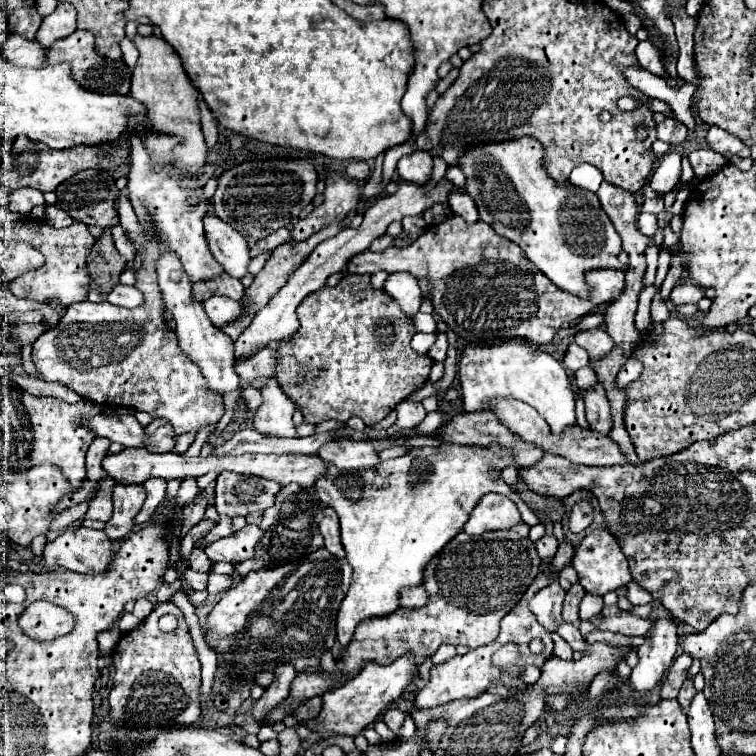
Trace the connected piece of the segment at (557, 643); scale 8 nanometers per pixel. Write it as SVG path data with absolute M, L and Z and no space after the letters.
M552 634L552 640L554 640L554 650L552 654L560 660L570 660L572 658L572 648L566 644L564 638L560 638L558 634Z

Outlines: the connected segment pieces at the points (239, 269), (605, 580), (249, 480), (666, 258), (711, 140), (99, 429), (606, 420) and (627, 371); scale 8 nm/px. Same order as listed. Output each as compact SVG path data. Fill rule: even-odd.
M206 212L202 222L212 256L220 262L224 272L234 278L242 278L248 272L250 262L250 248L244 236L240 236L212 212Z
M594 530L592 534L588 534L584 538L584 542L576 548L574 568L576 568L578 578L580 578L578 582L584 586L584 590L590 592L590 594L596 594L596 596L604 596L606 592L616 590L620 586L626 586L632 580L626 556L622 554L616 538L610 532Z
M222 472L216 480L216 510L224 516L248 516L274 504L280 484L260 476Z
M662 245L659 249L658 269L654 285L661 287L670 268L671 250Z
M710 128L706 142L710 146L710 150L722 154L724 158L732 158L732 156L740 156L740 158L748 158L750 156L750 148L746 144L742 144L742 140L738 140L736 136L724 132L722 128Z
M94 416L86 422L98 436L106 436L122 446L144 446L146 432L144 426L134 416Z
M598 384L594 390L584 390L582 400L586 404L586 420L588 426L604 436L612 430L612 416L610 416L610 404L606 400L604 388Z
M628 360L624 366L622 366L622 370L620 370L620 374L618 374L618 386L620 388L626 388L630 382L634 382L638 376L640 376L640 372L642 372L642 364L636 360Z

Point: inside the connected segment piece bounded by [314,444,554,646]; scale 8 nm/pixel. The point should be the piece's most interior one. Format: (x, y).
(395, 517)

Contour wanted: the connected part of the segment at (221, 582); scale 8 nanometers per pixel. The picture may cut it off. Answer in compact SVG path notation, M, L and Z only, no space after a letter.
M210 572L208 592L210 592L210 594L220 594L220 592L226 592L228 588L232 588L232 584L234 584L232 576L220 576L220 574L214 574L214 572Z

